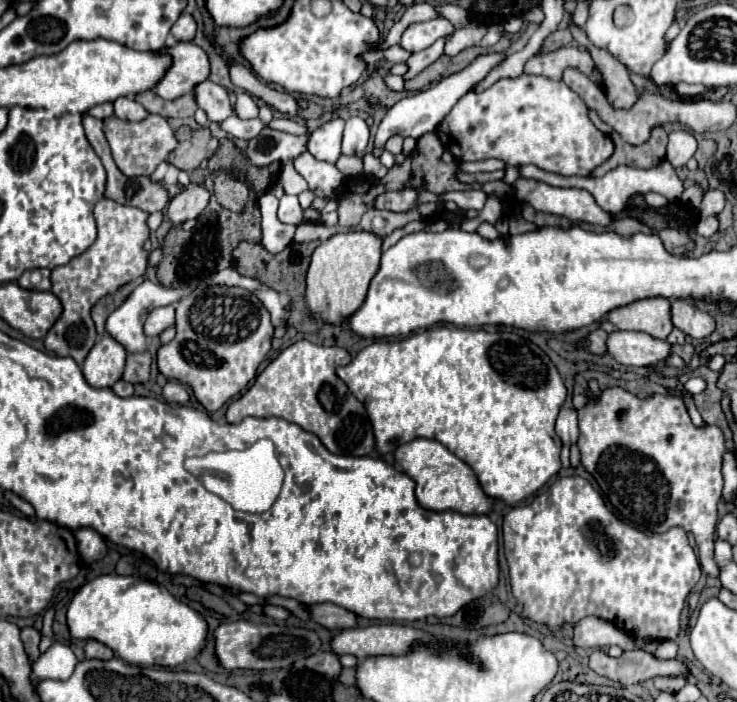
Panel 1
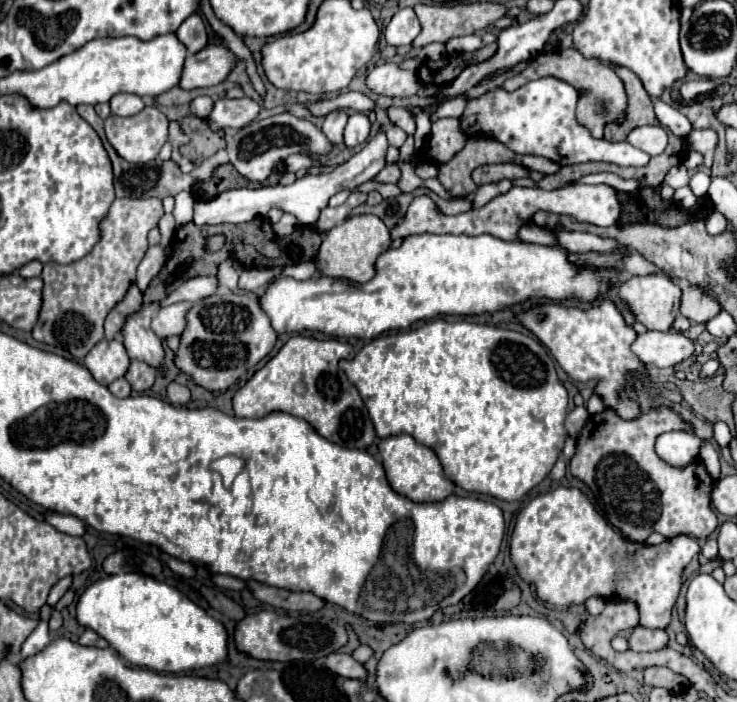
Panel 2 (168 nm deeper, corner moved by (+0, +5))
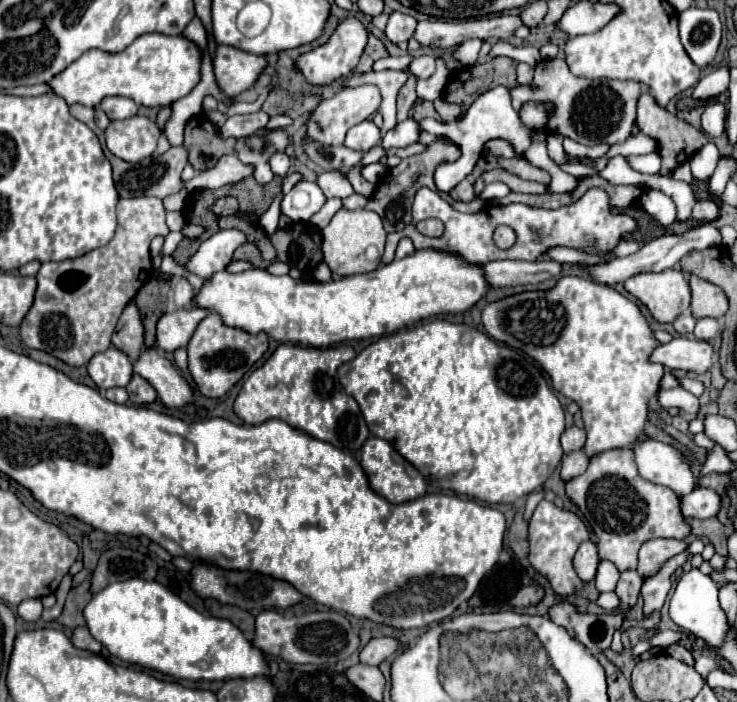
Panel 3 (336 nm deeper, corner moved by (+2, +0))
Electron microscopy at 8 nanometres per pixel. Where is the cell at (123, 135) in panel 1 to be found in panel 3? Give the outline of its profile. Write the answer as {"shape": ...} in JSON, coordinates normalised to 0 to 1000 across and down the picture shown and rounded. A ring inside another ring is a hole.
{"shape":[[[198,165],[157,171],[149,174],[149,179],[144,182],[147,214],[171,231],[190,231],[206,222],[214,197],[217,197],[217,182]]]}

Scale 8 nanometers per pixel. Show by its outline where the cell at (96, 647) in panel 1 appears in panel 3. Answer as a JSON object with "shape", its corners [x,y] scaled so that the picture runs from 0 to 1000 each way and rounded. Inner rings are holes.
{"shape":[[[103,895],[100,903],[98,903],[98,917],[103,923],[111,923],[111,926],[122,926],[128,932],[133,932],[138,926],[138,917],[119,900],[119,895]]]}

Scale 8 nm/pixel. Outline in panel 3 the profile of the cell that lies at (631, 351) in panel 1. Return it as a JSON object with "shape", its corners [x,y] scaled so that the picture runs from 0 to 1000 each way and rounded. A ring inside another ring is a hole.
{"shape":[[[915,481],[904,490],[896,490],[885,499],[882,513],[898,519],[909,527],[928,527],[928,530],[958,530],[966,521],[966,490],[955,484],[936,484],[936,481]]]}

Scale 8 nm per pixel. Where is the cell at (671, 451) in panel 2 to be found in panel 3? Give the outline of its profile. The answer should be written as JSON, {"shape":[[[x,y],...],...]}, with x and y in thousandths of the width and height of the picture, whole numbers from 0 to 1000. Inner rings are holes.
{"shape":[[[763,393],[754,410],[749,410],[746,416],[708,416],[678,430],[662,433],[654,444],[654,459],[659,473],[670,484],[708,499],[727,516],[733,516],[733,521],[746,533],[749,550],[787,578],[798,621],[792,635],[798,650],[828,638],[860,638],[863,661],[871,681],[887,689],[906,692],[920,707],[931,707],[944,695],[944,681],[939,675],[936,655],[917,635],[893,627],[863,630],[866,618],[874,613],[879,570],[896,556],[901,521],[885,519],[879,513],[882,501],[893,493],[893,487],[885,481],[885,470],[860,430],[839,419],[833,410],[811,405],[801,396]]]}

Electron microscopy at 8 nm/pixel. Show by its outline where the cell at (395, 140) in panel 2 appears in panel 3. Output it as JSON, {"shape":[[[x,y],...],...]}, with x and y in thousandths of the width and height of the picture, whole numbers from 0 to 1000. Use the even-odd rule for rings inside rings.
{"shape":[[[554,168],[548,174],[540,174],[521,197],[518,197],[518,208],[521,211],[551,211],[556,205],[562,205],[567,199],[570,182],[567,174]]]}

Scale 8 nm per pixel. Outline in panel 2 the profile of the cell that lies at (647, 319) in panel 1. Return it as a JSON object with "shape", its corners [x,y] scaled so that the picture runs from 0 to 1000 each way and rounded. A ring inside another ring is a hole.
{"shape":[[[904,389],[855,395],[839,409],[860,452],[879,469],[906,472],[920,449],[925,412]]]}

